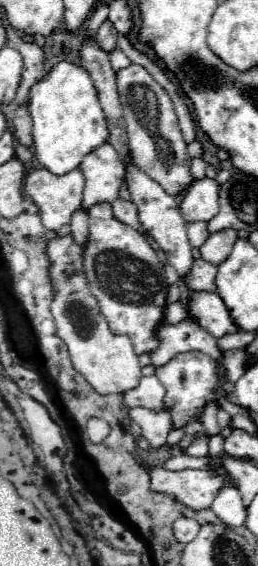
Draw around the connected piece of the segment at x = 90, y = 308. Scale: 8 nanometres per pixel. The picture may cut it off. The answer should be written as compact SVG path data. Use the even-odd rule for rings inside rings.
M70 235L56 237L48 241L46 251L56 253L58 261L52 265L56 279L62 279L56 299L52 303L52 315L58 325L58 335L66 341L74 369L100 393L100 395L122 395L134 389L140 379L140 363L134 353L130 337L114 335L108 329L108 323L98 311L96 299L92 297L86 279L82 275L82 245L76 245Z

